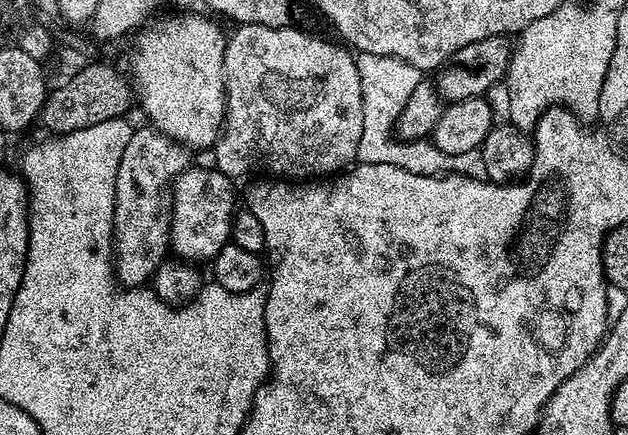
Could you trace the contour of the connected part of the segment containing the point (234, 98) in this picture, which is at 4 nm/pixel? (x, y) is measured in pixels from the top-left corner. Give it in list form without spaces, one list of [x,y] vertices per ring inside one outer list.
[[[246,23],[237,25],[233,34],[227,39],[224,48],[224,92],[226,95],[226,109],[224,111],[224,124],[216,139],[214,153],[216,153],[215,169],[221,170],[227,178],[239,180],[247,176],[251,170],[265,170],[268,176],[279,176],[284,180],[320,180],[325,176],[335,175],[349,165],[348,161],[356,158],[356,149],[362,138],[363,100],[362,84],[359,78],[357,59],[343,45],[331,46],[320,38],[311,38],[300,30],[295,30],[295,25],[289,24],[282,27],[264,27],[262,24]]]

